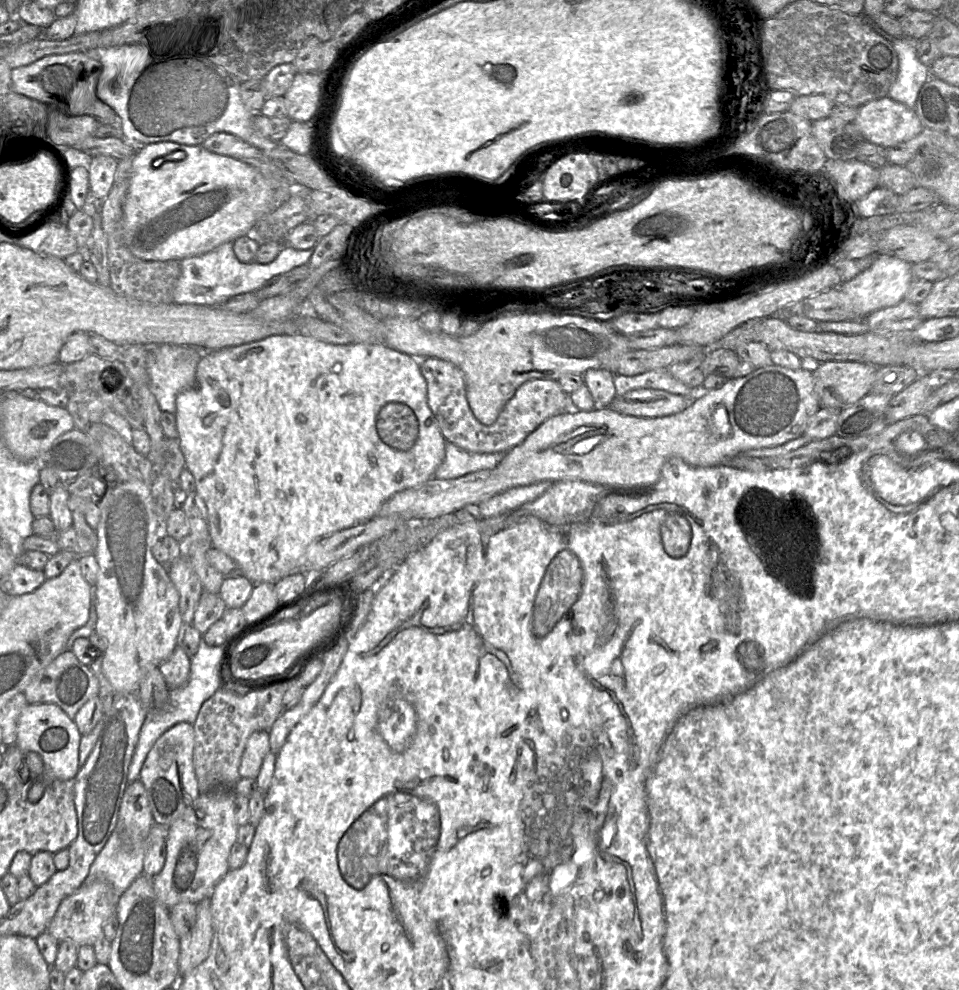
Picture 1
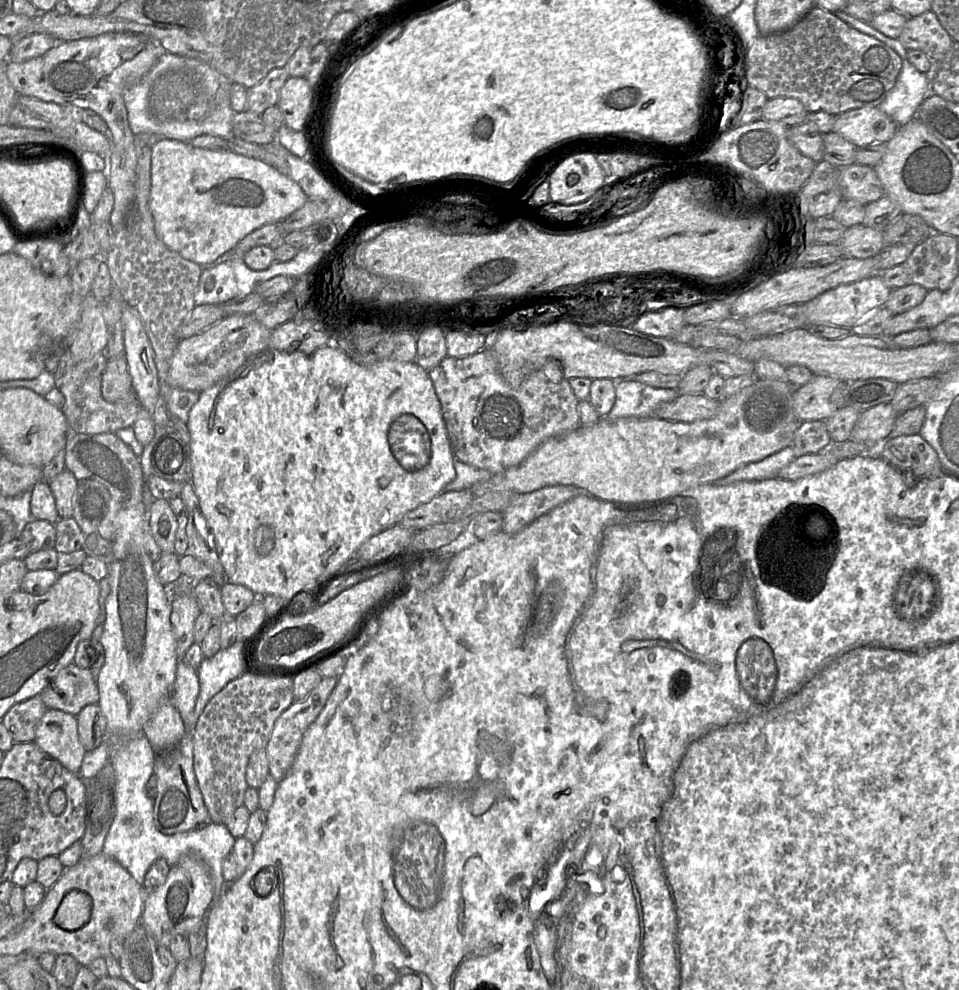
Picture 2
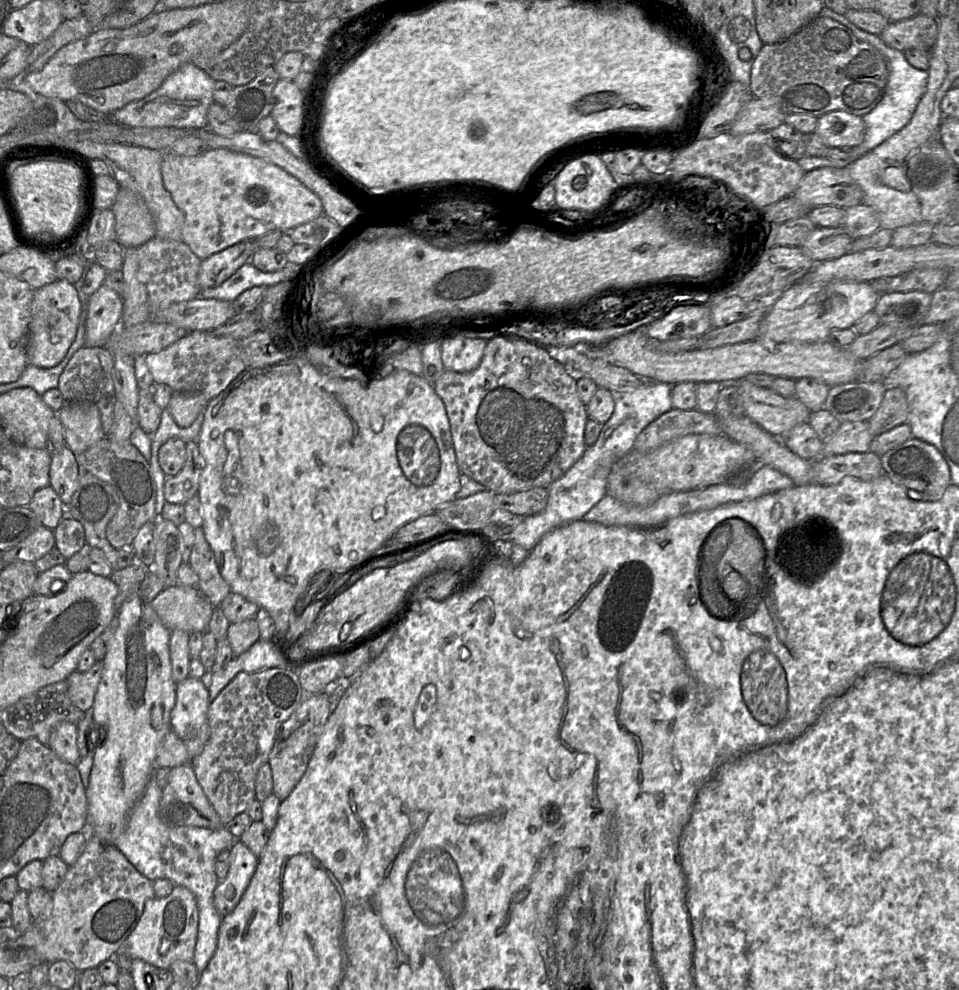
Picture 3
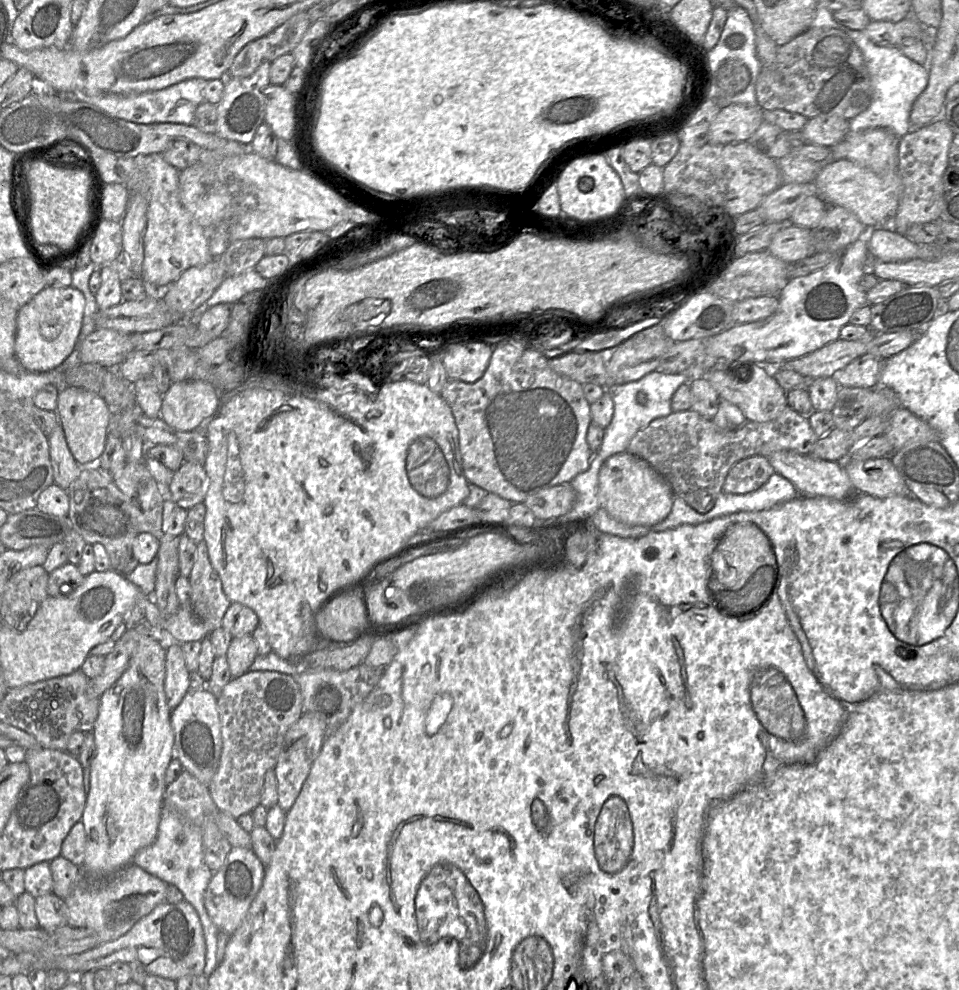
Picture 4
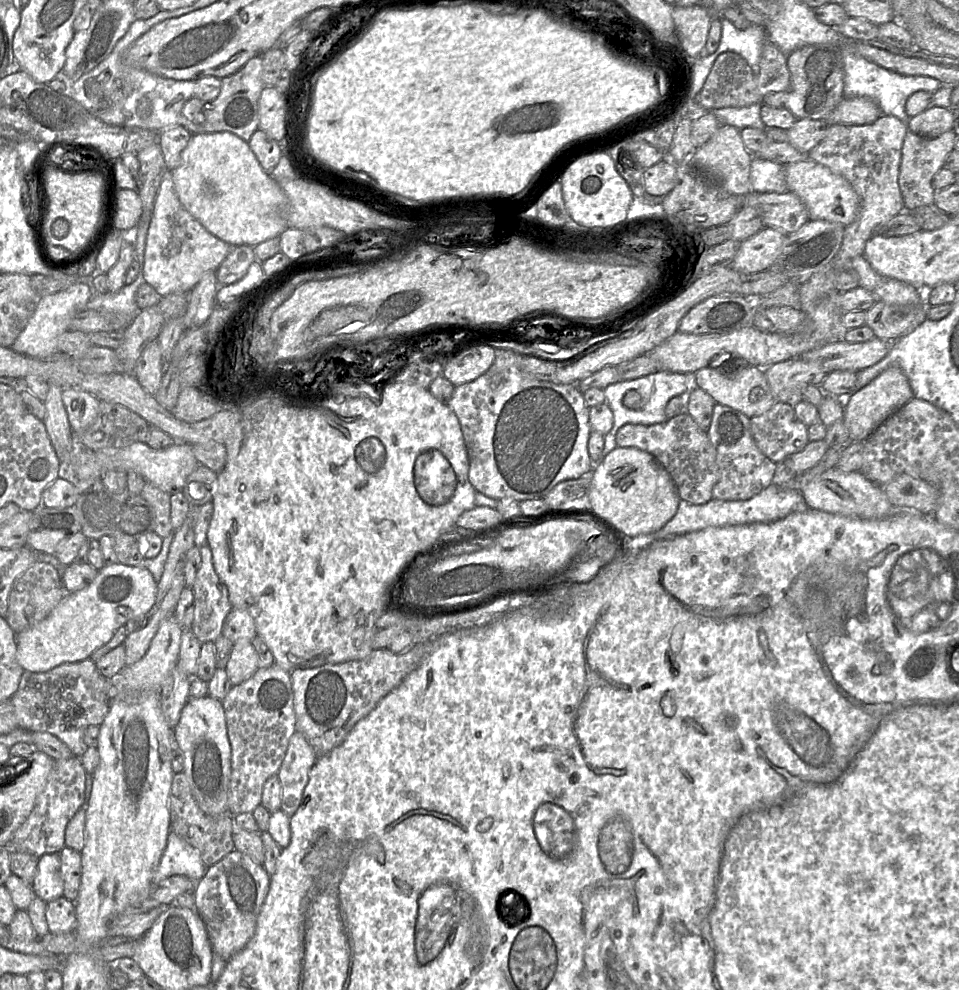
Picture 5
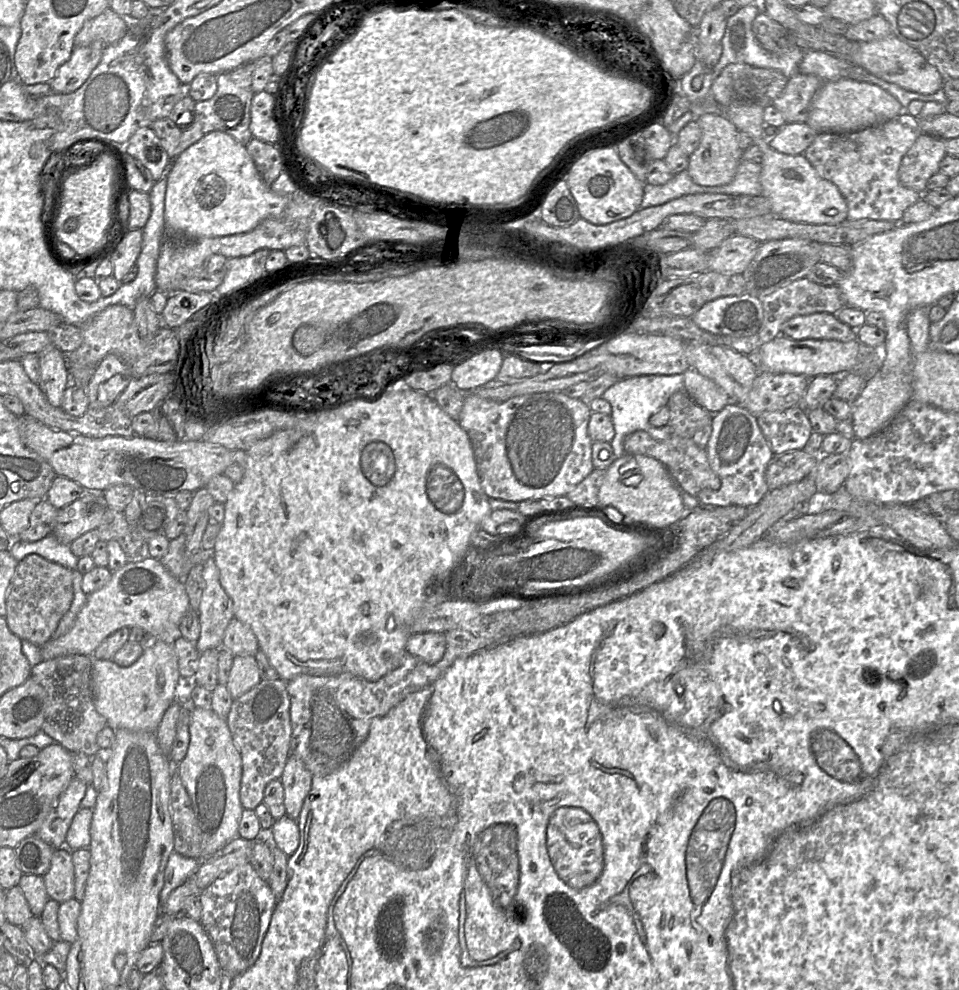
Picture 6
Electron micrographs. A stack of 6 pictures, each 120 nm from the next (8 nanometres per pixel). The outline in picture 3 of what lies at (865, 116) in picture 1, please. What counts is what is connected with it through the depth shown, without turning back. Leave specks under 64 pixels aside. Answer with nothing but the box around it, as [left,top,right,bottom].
[815,111,864,148]

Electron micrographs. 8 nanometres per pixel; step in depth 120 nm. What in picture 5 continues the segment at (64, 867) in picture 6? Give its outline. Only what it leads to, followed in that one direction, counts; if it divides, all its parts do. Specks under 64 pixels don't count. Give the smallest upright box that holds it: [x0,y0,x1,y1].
[32,853,64,903]

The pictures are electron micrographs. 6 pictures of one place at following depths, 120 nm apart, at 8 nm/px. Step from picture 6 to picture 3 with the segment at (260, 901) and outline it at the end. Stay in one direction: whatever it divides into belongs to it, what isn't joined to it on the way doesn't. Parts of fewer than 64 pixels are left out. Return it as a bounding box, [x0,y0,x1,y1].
[214,839,259,918]

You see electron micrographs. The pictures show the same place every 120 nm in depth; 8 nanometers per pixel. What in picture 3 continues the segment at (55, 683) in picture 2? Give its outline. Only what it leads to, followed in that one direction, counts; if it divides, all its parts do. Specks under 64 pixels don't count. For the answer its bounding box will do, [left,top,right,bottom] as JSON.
[67,662,103,712]

